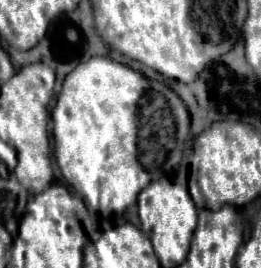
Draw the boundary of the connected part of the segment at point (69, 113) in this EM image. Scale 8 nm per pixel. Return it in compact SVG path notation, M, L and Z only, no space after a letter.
M90 57L66 75L52 111L52 139L62 176L103 217L124 213L150 183L150 173L140 165L136 147L136 105L146 89L150 89L150 79L142 73L110 57Z

